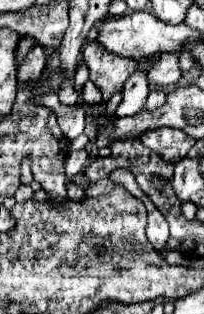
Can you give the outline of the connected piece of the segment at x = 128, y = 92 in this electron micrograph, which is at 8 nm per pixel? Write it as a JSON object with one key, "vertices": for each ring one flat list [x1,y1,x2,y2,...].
{"vertices":[[151,54,151,56,143,58,143,60,139,60,137,70,131,74,127,84,123,86,123,100,117,106,117,110,115,110,115,118,133,116,133,114,137,114,143,108,147,92,149,92,149,78,147,78,147,74,149,74,151,64,157,62,159,58,161,58,161,54]]}

